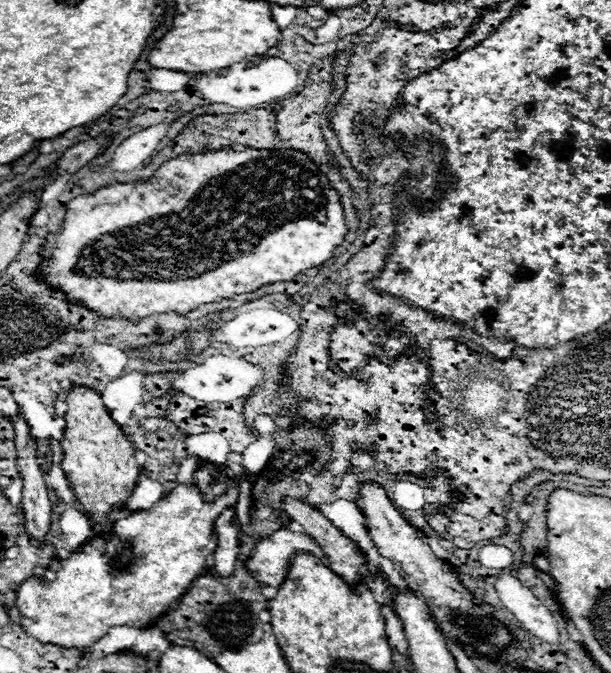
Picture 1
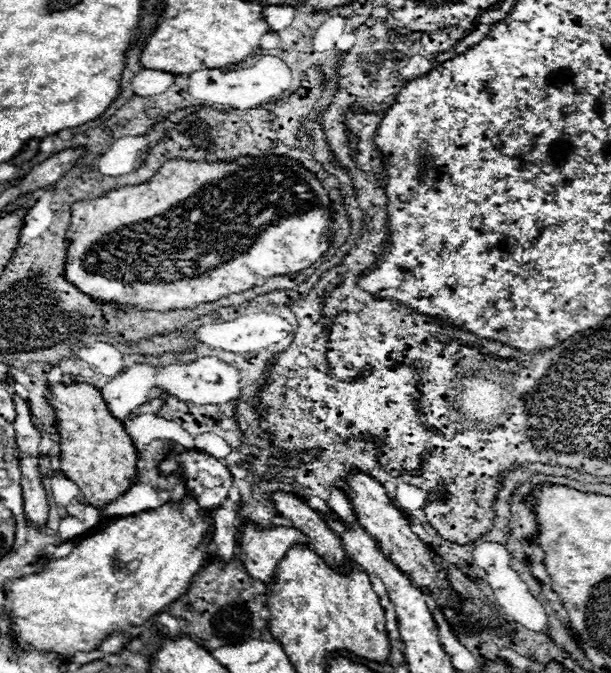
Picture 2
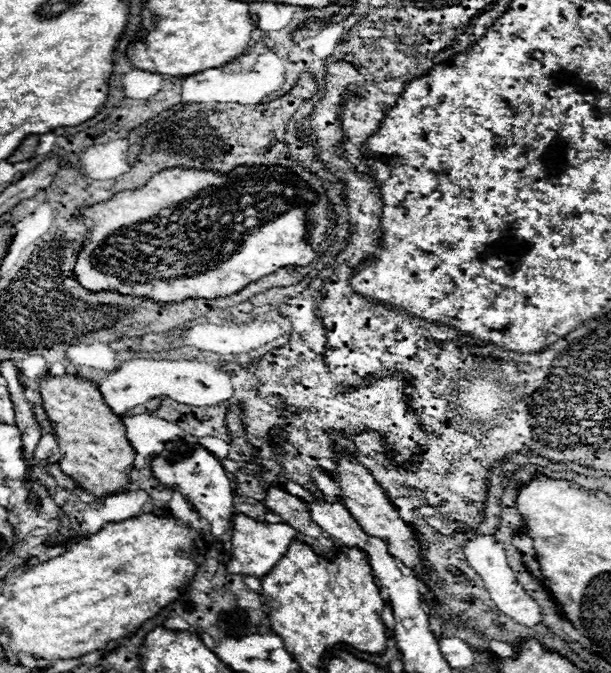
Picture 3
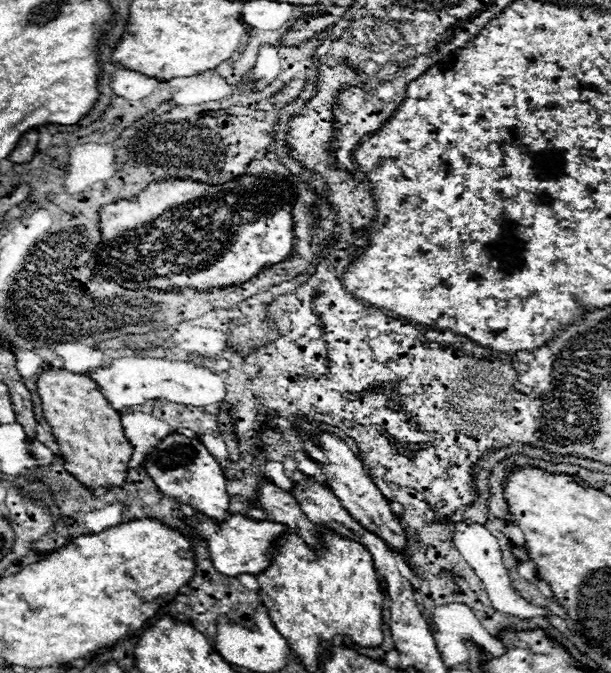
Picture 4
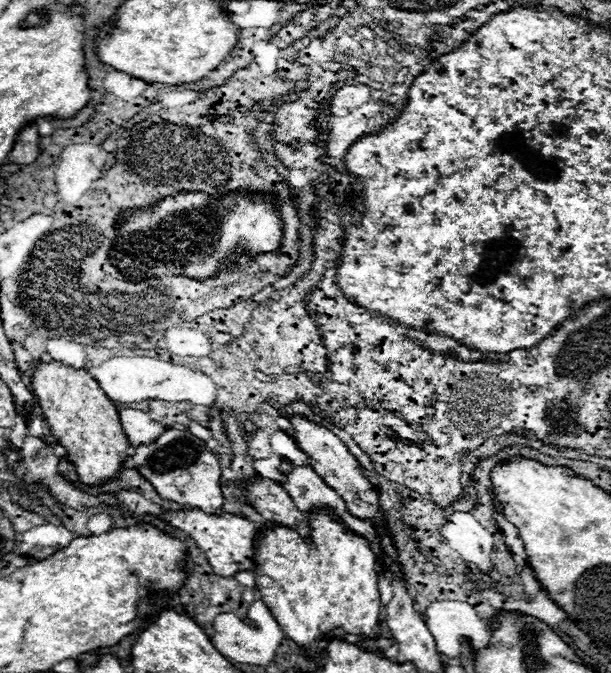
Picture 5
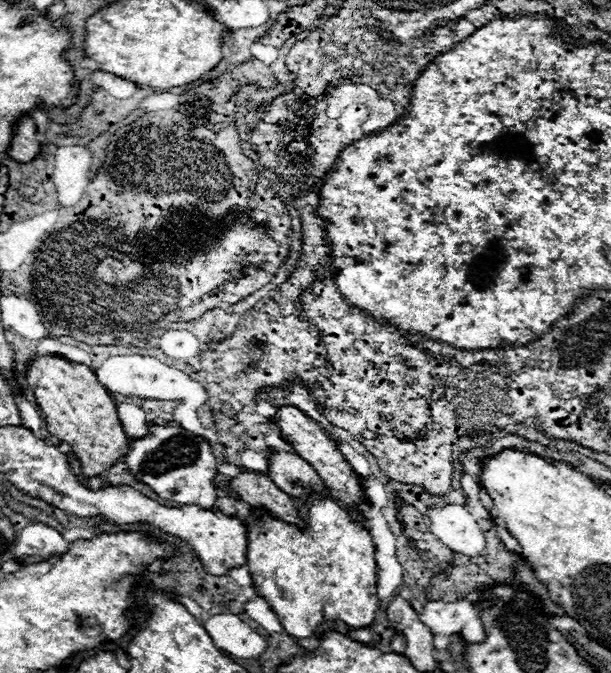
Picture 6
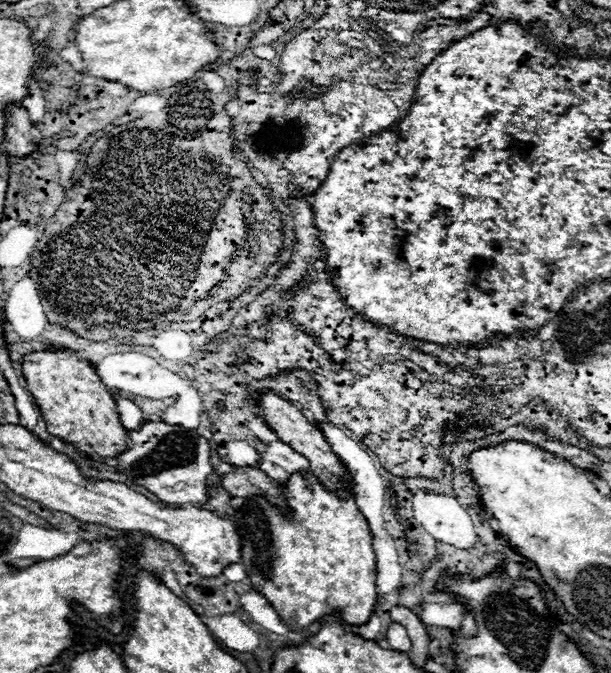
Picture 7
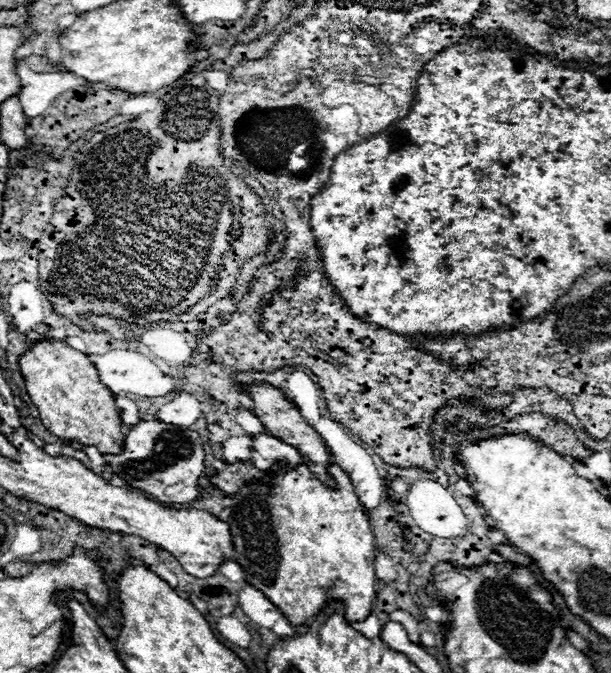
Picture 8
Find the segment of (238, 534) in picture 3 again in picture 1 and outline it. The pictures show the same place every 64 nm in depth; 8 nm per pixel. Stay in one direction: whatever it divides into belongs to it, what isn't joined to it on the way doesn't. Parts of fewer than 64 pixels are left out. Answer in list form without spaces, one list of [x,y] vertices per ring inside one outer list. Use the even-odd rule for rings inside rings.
[[[282,528],[254,544],[252,556],[246,560],[246,568],[260,584],[278,588],[284,582],[288,562],[296,552],[312,552],[316,558],[324,556],[310,536]]]

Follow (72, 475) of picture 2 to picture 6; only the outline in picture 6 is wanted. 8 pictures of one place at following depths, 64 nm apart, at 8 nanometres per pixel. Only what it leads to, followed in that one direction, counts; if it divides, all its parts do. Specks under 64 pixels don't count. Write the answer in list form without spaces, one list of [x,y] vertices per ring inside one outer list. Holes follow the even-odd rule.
[[[34,356],[26,368],[26,380],[42,410],[48,432],[70,444],[72,452],[82,462],[84,476],[106,472],[128,452],[128,436],[118,420],[116,402],[96,380],[92,368],[86,364],[74,364],[62,356]]]

